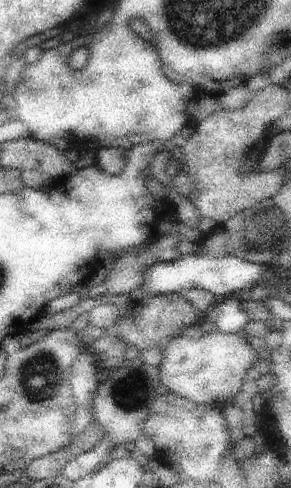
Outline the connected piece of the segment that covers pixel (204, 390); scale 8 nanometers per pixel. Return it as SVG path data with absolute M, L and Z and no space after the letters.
M218 330L205 334L199 340L188 337L176 336L168 347L162 352L163 360L159 372L161 382L168 388L169 393L175 393L195 404L214 403L222 406L226 400L236 397L246 379L249 368L260 360L256 351L246 342L246 335L242 333L220 333Z

